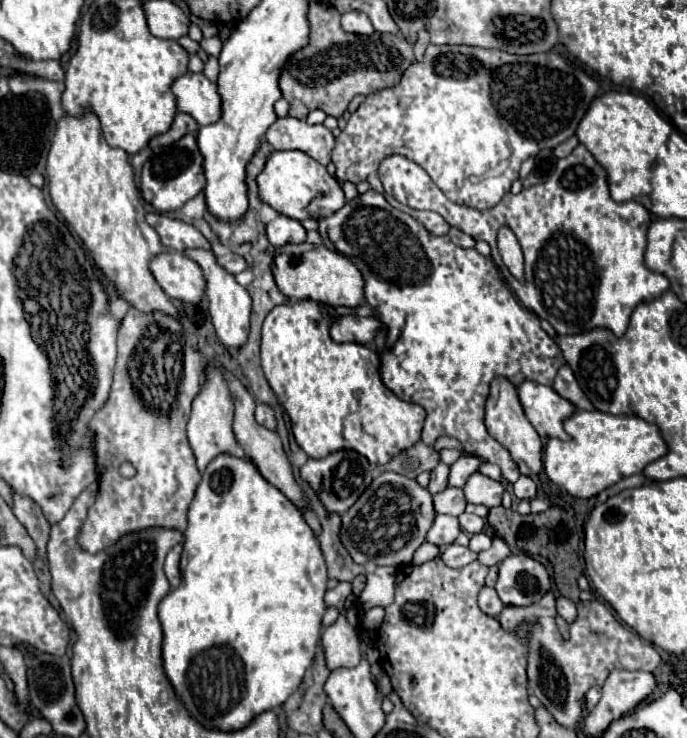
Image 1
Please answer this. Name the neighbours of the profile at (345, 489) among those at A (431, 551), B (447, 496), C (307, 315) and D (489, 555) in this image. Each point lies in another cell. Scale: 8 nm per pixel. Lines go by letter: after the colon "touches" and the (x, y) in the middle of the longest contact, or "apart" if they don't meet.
A: apart
B: apart
C: touches (347, 449)
D: apart

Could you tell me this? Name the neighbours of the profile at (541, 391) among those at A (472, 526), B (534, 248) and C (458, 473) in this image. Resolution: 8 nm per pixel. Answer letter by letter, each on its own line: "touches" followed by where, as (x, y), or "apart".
A: apart
B: apart
C: apart

